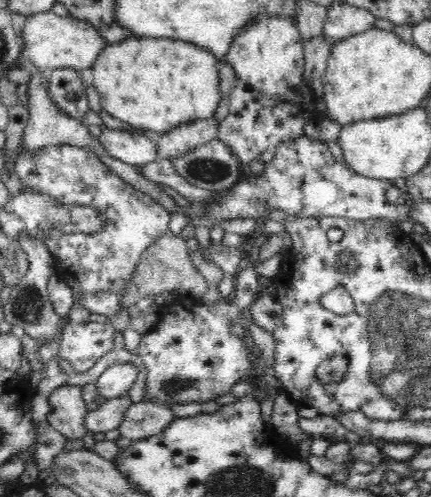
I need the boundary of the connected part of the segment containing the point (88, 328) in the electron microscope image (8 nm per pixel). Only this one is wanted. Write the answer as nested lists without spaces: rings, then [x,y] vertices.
[[[69,315],[63,317],[68,322],[61,331],[58,357],[71,362],[76,373],[89,371],[97,359],[113,349],[115,328],[111,323],[92,323],[84,325],[71,323]]]

